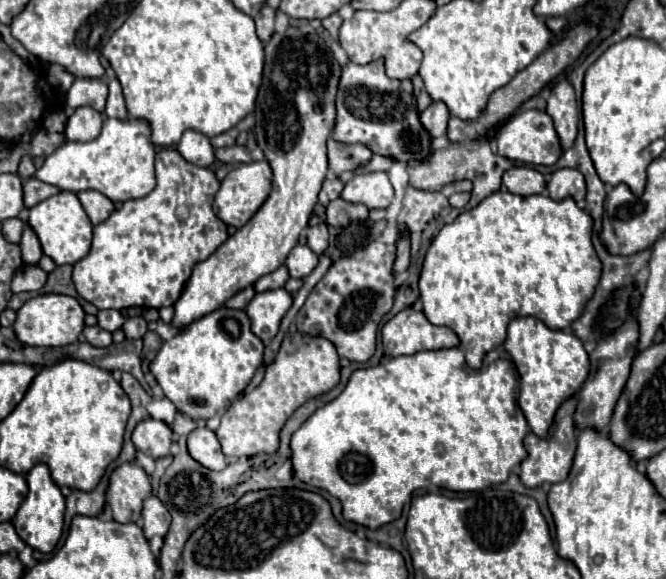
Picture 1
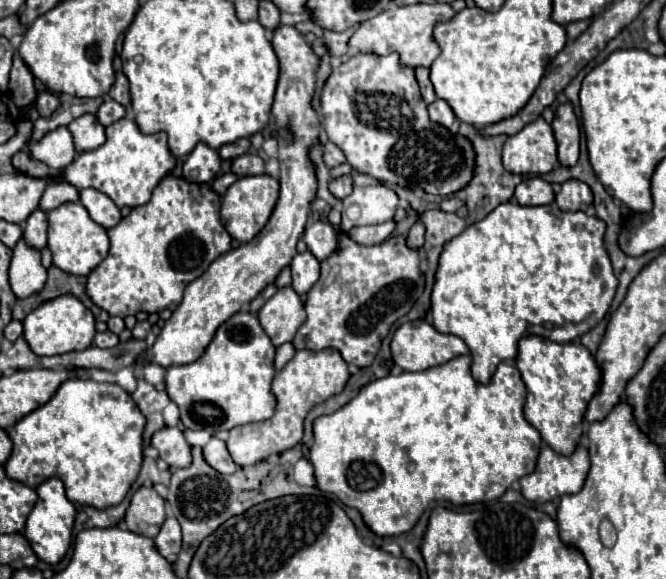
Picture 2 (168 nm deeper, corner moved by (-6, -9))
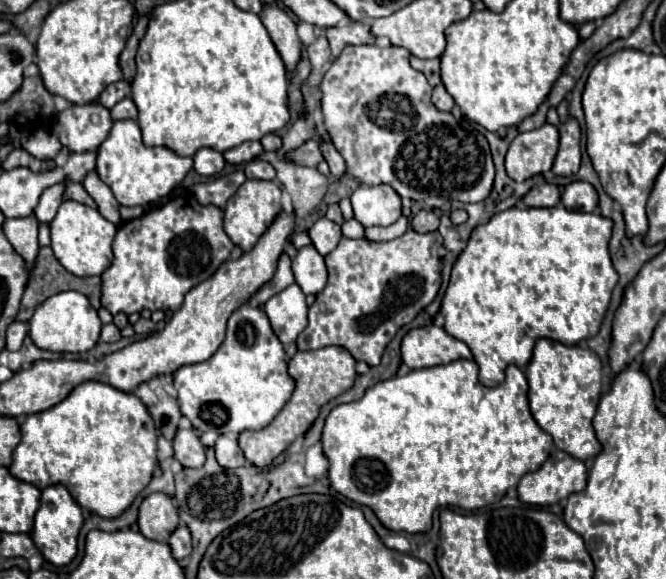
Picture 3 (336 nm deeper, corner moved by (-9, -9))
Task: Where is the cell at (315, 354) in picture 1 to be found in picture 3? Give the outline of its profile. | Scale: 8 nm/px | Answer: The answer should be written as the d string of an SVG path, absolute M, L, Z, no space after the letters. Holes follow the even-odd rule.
M325 346L319 350L303 350L303 352L299 350L289 360L289 374L291 374L291 378L295 378L297 388L295 388L291 400L275 416L275 420L263 430L257 430L257 432L245 430L239 436L239 446L245 454L245 458L253 466L259 466L259 468L269 466L279 454L283 454L289 448L289 444L295 438L299 438L303 432L307 432L307 428L319 416L321 406L353 386L357 370L355 370L355 358L347 350L343 350L341 346Z

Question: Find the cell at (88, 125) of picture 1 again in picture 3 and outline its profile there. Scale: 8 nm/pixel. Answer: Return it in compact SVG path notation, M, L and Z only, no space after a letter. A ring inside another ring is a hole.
M97 102L91 104L71 104L65 112L59 112L53 124L53 132L59 142L71 152L93 152L107 138L113 120L109 110ZM97 114L99 122L93 124L91 116Z

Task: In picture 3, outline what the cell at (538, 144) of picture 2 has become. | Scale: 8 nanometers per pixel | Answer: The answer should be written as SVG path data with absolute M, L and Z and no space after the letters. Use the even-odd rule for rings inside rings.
M543 124L537 130L521 132L509 146L505 156L505 168L509 178L523 182L535 174L549 172L557 154L559 132L551 124Z

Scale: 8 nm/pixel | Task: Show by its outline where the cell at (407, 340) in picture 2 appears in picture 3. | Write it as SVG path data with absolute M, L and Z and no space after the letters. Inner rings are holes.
M431 324L407 332L401 342L401 358L409 368L431 368L461 358L471 360L473 354L467 344Z

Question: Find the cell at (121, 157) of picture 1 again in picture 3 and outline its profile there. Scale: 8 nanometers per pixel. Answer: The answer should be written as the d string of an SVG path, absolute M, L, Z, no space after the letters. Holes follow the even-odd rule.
M119 120L113 124L107 140L99 146L97 174L111 188L117 202L123 206L143 206L165 198L177 184L183 182L193 168L193 158L177 156L173 150L155 146L149 148L141 140L141 130L135 120Z

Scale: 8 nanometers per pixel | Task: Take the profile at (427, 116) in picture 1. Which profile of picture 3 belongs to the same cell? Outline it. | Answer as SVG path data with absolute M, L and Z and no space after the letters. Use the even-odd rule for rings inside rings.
M439 84L439 86L433 88L433 104L435 104L439 110L443 110L443 112L451 112L451 108L455 106L451 94L445 90L443 84Z

